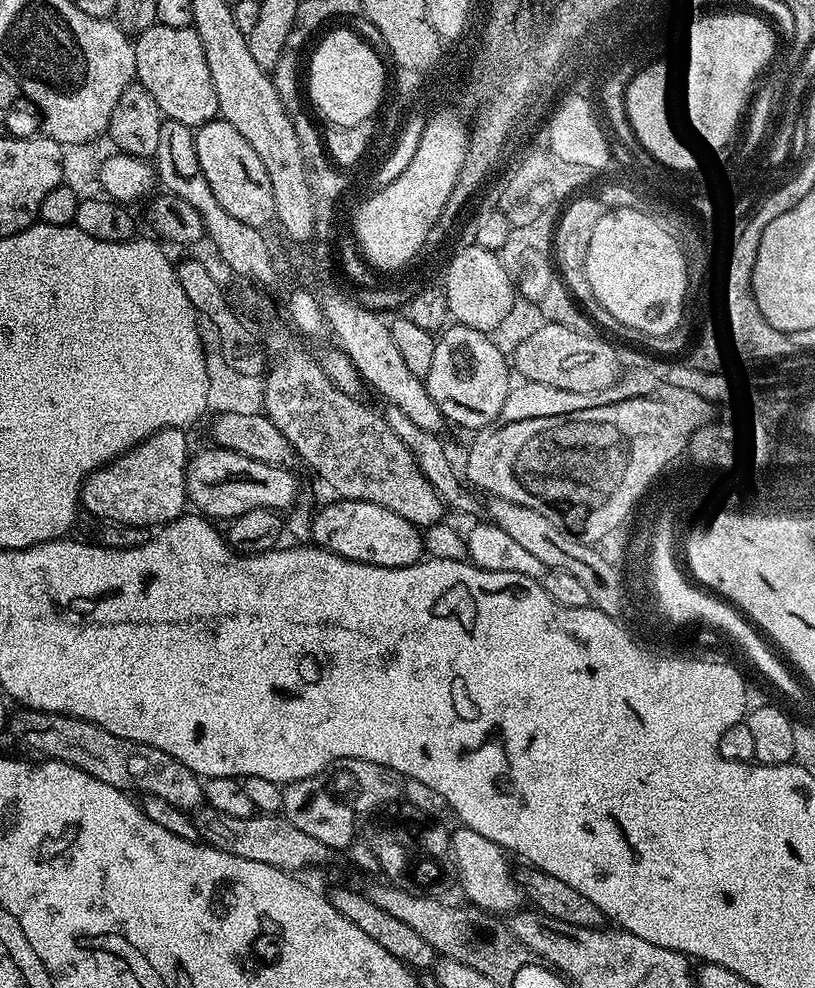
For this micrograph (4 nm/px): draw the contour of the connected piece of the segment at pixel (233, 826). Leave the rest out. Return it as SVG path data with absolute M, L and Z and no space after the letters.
M201 806L196 809L194 819L203 843L238 858L250 858L250 862L266 862L266 866L274 866L283 872L300 874L303 873L303 868L320 868L323 864L330 863L334 856L334 850L330 846L310 838L305 831L298 830L297 826L280 814L253 814L250 818L234 818L231 814L222 814L213 808Z

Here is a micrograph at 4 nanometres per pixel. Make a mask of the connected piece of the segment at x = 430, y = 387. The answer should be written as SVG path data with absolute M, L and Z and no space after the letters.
M464 325L450 326L436 339L430 370L424 377L427 393L450 424L477 432L492 422L505 405L510 383L502 367L507 367L508 360L487 333Z

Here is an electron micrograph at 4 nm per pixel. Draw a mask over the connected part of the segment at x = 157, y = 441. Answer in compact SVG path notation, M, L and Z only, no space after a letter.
M159 428L153 436L136 444L130 451L92 472L80 488L80 502L89 517L112 520L115 524L151 529L185 515L188 491L185 472L190 451L183 428Z

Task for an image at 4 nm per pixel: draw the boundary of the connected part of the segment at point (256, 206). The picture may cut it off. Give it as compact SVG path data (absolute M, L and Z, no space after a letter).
M217 118L206 122L195 129L196 149L198 150L198 166L202 166L202 174L206 174L206 182L210 182L210 190L218 202L222 202L222 210L238 222L246 222L246 226L263 229L264 224L272 224L274 210L274 190L270 190L270 177L254 154L254 149L230 122Z

